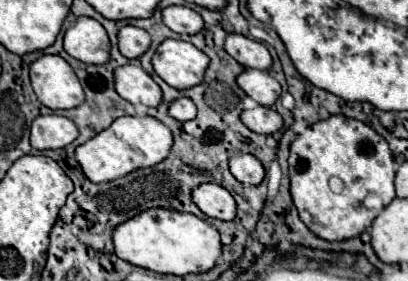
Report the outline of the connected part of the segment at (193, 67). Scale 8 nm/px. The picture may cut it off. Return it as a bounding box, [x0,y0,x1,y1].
[152,40,210,90]

